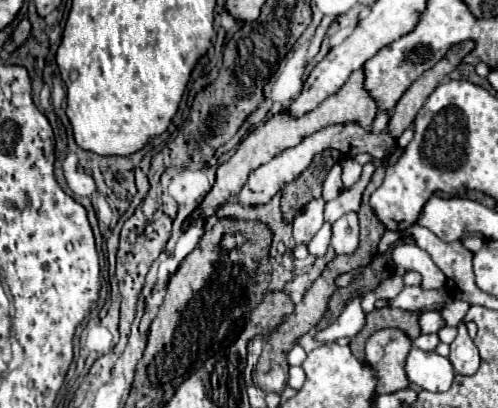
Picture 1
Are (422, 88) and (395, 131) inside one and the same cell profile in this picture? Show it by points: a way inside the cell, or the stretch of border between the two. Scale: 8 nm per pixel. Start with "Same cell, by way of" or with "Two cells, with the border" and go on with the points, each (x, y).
Same cell, by way of (408, 109)

